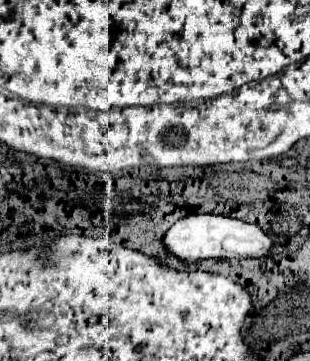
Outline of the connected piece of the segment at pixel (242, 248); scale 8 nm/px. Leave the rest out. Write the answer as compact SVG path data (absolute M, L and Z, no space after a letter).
M194 214L178 220L166 232L164 244L174 256L186 262L202 258L262 258L262 254L270 254L270 248L274 248L274 240L258 224L220 214Z

